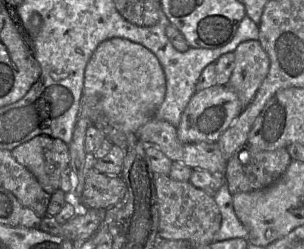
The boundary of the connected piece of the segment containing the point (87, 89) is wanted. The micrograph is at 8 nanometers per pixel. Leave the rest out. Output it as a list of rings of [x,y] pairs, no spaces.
[[[114,37],[102,41],[91,56],[84,79],[83,97],[81,101],[79,117],[87,117],[91,122],[91,110],[104,113],[111,121],[114,121],[129,131],[136,131],[155,114],[166,94],[166,78],[163,68],[152,51],[144,45],[121,37]]]

